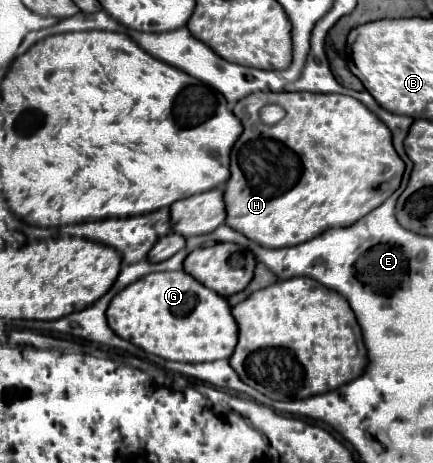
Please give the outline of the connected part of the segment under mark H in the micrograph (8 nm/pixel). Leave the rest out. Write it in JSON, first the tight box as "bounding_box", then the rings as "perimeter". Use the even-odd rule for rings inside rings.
{"bounding_box":[224,92,404,248],"perimeter":[[[254,92],[234,106],[234,114],[244,122],[244,132],[232,150],[234,172],[224,188],[224,224],[258,246],[288,248],[302,244],[328,228],[350,226],[380,206],[400,186],[404,162],[392,146],[390,130],[352,96],[312,92]],[[268,104],[282,106],[286,116],[276,124],[264,124],[258,118],[258,110]]]}

